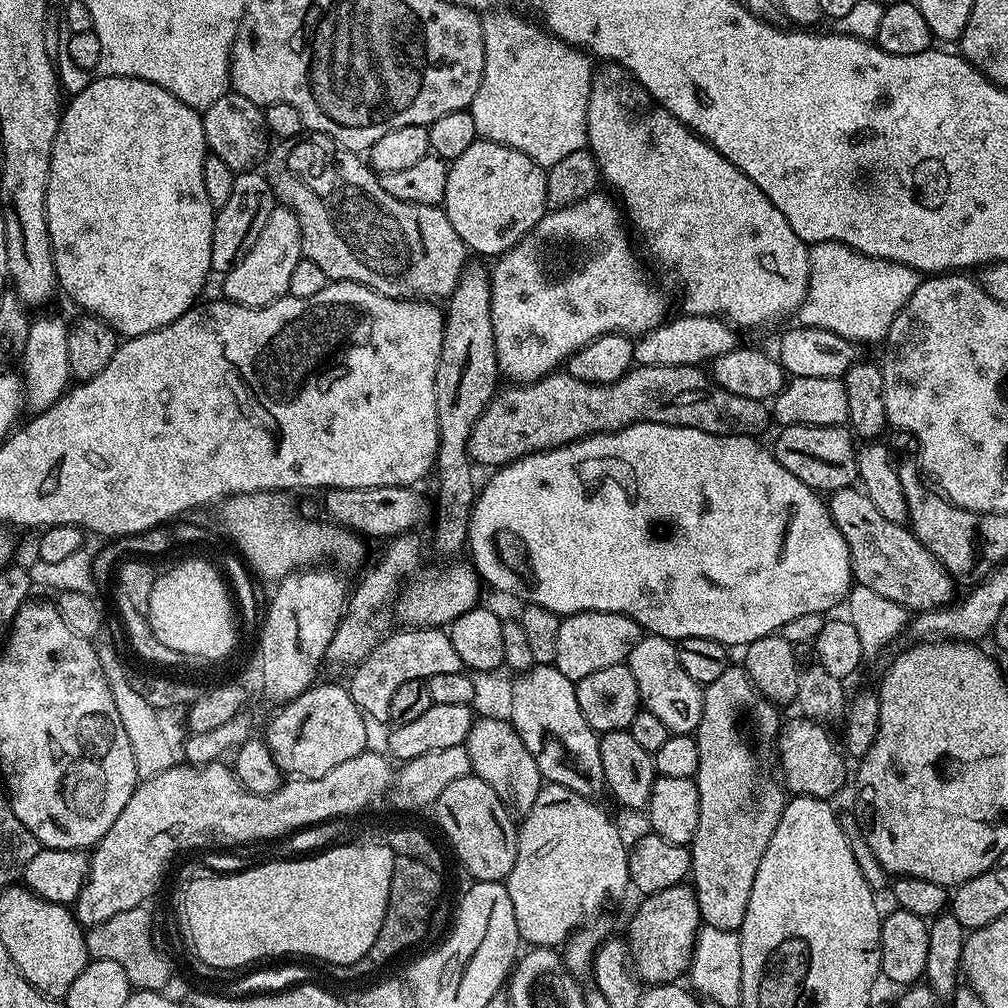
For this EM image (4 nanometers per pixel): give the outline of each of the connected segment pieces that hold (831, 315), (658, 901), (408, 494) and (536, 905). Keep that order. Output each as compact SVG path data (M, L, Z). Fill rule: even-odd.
M836 240L811 245L810 278L806 298L795 319L801 328L825 328L842 338L863 346L871 340L883 341L898 310L906 306L910 294L918 290L922 276L896 260L883 260L856 252Z
M679 884L670 890L645 895L628 924L626 939L632 949L632 967L645 985L670 984L689 971L696 935L702 927L696 893Z
M378 486L377 488L333 488L331 490L325 491L323 493L324 496L324 508L328 511L327 519L331 521L333 524L338 524L342 528L349 529L361 537L369 538L368 536L384 536L383 538L391 538L393 536L402 536L408 533L411 533L413 530L416 530L416 527L419 526L420 523L423 522L424 519L429 519L430 516L430 500L423 496L422 493L416 492L415 487L409 486L407 488L403 488L402 486Z
M547 782L541 783L538 790L538 798L534 798L534 806L530 808L528 813L519 821L518 831L516 834L516 857L514 858L514 866L510 870L508 879L508 893L510 894L510 906L514 906L514 918L518 922L518 934L521 941L525 945L534 948L555 948L559 949L564 941L572 935L578 928L583 928L589 922L597 919L596 915L604 908L607 900L616 900L624 891L629 891L628 882L628 849L629 845L624 844L624 840L620 837L620 828L599 808L595 799L583 796L582 794L574 794L574 790L566 790L566 786L558 786Z

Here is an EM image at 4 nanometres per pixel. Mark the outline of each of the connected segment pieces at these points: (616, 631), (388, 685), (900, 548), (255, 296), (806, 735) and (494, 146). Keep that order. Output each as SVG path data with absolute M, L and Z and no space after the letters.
M576 612L563 617L558 626L558 650L554 666L566 674L566 678L574 682L581 680L586 678L586 674L594 674L594 670L606 670L606 666L625 663L634 646L638 646L641 635L640 624L626 614Z
M405 627L400 631L404 632L393 631L385 636L378 646L374 646L371 654L361 664L351 669L352 681L347 681L346 684L348 692L361 712L373 721L388 720L394 693L405 682L411 680L427 682L434 674L458 674L465 671L462 658L458 658L458 650L454 650L454 642L450 642L444 628Z
M859 487L840 488L827 497L826 503L834 518L834 526L838 526L842 538L846 538L855 583L866 586L866 590L874 590L874 594L882 594L882 598L890 598L890 602L898 602L898 606L907 608L912 614L953 603L952 575L904 524L882 518L874 502L870 502Z
M277 206L272 209L270 218L266 218L266 226L262 226L254 246L250 246L250 254L246 254L246 258L242 258L238 266L223 273L223 295L234 304L251 308L261 308L279 300L288 295L291 274L301 258L302 234L298 218L289 208Z
M795 718L783 725L779 736L776 737L778 753L778 768L782 773L783 783L789 793L798 796L813 796L819 800L828 800L843 786L849 783L850 768L844 765L845 753L841 745L832 741L823 723Z
M477 138L462 154L458 154L456 160L449 163L446 194L442 207L446 218L450 218L450 226L454 226L454 234L458 234L458 238L462 238L465 248L471 250L475 255L477 252L480 256L498 258L504 252L509 252L544 217L548 208L546 202L547 177L546 169L538 162L526 158L526 154L522 154L522 150L514 150L510 146L502 146L498 142Z

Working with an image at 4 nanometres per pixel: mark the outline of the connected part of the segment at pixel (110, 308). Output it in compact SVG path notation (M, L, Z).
M101 75L100 80L93 79L81 92L75 93L71 97L72 100L67 101L66 107L62 112L62 119L58 126L58 134L52 143L52 161L50 162L50 178L48 179L48 193L46 194L46 222L48 223L48 233L50 234L50 242L52 243L52 257L54 258L54 266L56 267L56 278L62 292L65 292L74 303L80 307L85 313L102 318L108 325L115 330L121 337L141 336L142 334L150 334L154 330L158 330L162 326L166 326L170 322L174 322L182 314L186 314L201 299L200 291L204 288L208 276L212 272L212 263L210 262L210 246L212 245L212 222L214 219L214 209L210 198L206 198L206 186L202 182L202 166L204 165L204 157L206 155L206 145L203 134L203 115L195 112L190 106L186 106L178 98L174 98L174 94L170 94L162 86L158 86L154 82L146 82L138 78L130 78L129 76L106 76Z

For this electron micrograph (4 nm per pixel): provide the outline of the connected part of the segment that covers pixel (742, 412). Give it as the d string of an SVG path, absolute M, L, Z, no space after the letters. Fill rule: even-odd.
M633 366L629 368L628 373L622 378L618 378L609 384L591 384L590 382L582 382L582 378L574 378L567 370L557 370L543 376L540 380L533 380L530 384L516 384L508 386L512 388L501 387L496 395L492 397L492 401L486 406L486 410L478 418L478 422L474 422L474 430L470 430L470 442L468 443L468 459L473 465L489 464L489 469L495 470L502 468L504 465L514 462L523 456L529 456L535 452L545 452L551 448L557 448L563 444L573 444L575 440L581 440L587 436L597 436L599 432L617 432L631 424L641 424L642 422L658 422L659 424L677 424L678 426L686 426L694 430L702 430L709 432L715 436L750 436L755 437L756 432L760 432L767 426L768 420L770 424L770 408L765 401L755 400L754 398L742 398L738 394L727 392L725 388L720 388L712 383L709 373L700 366Z

